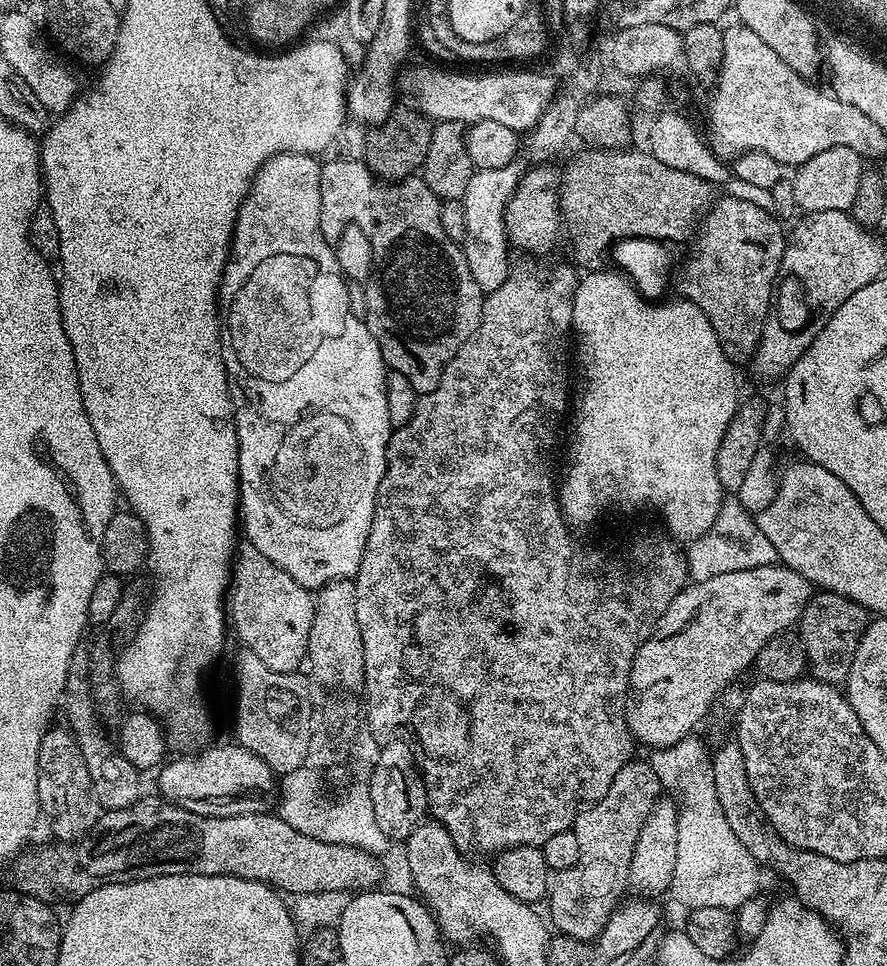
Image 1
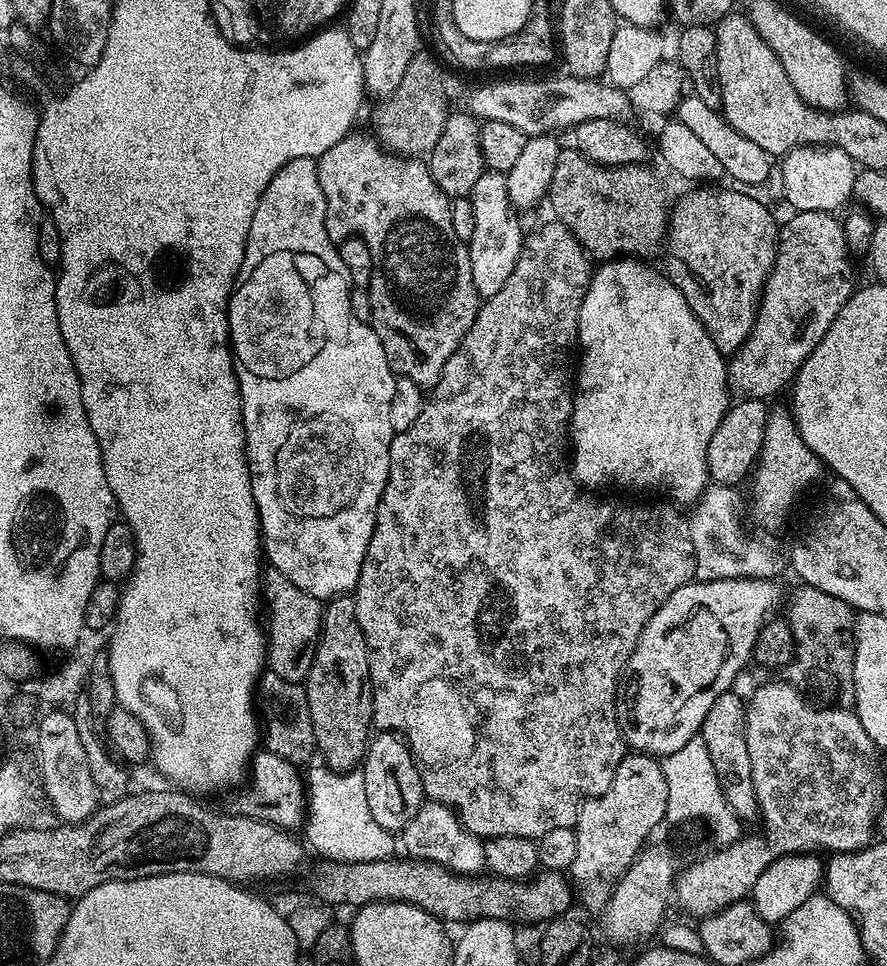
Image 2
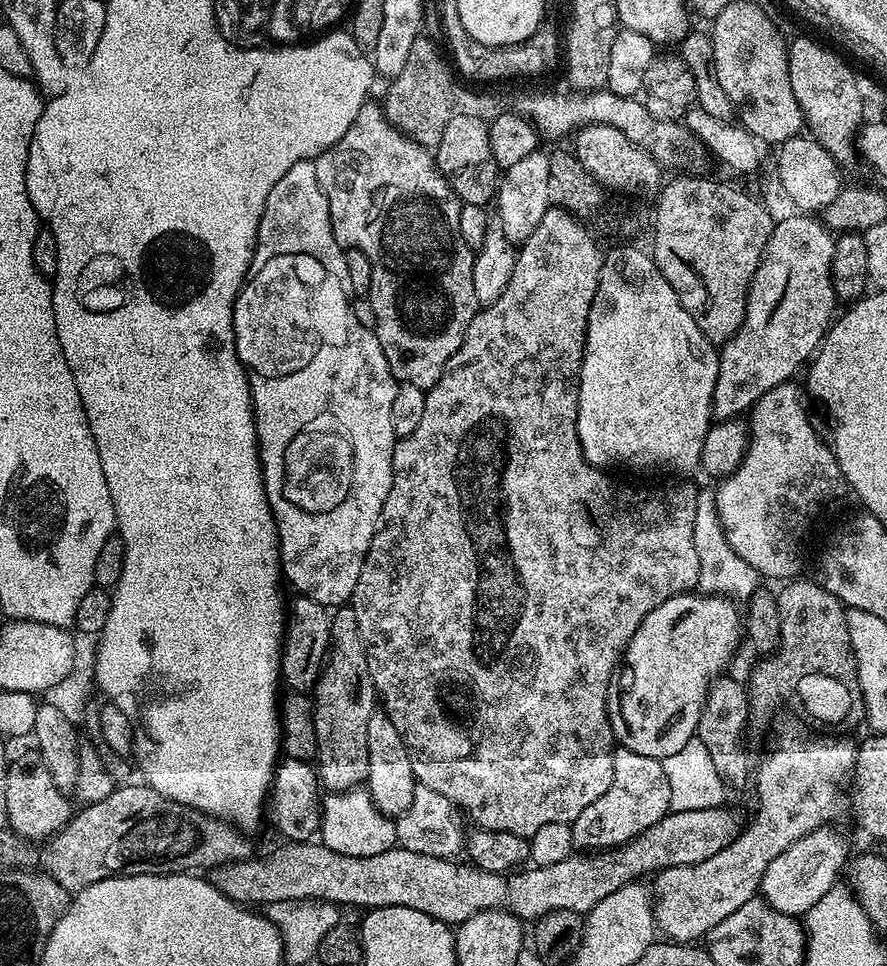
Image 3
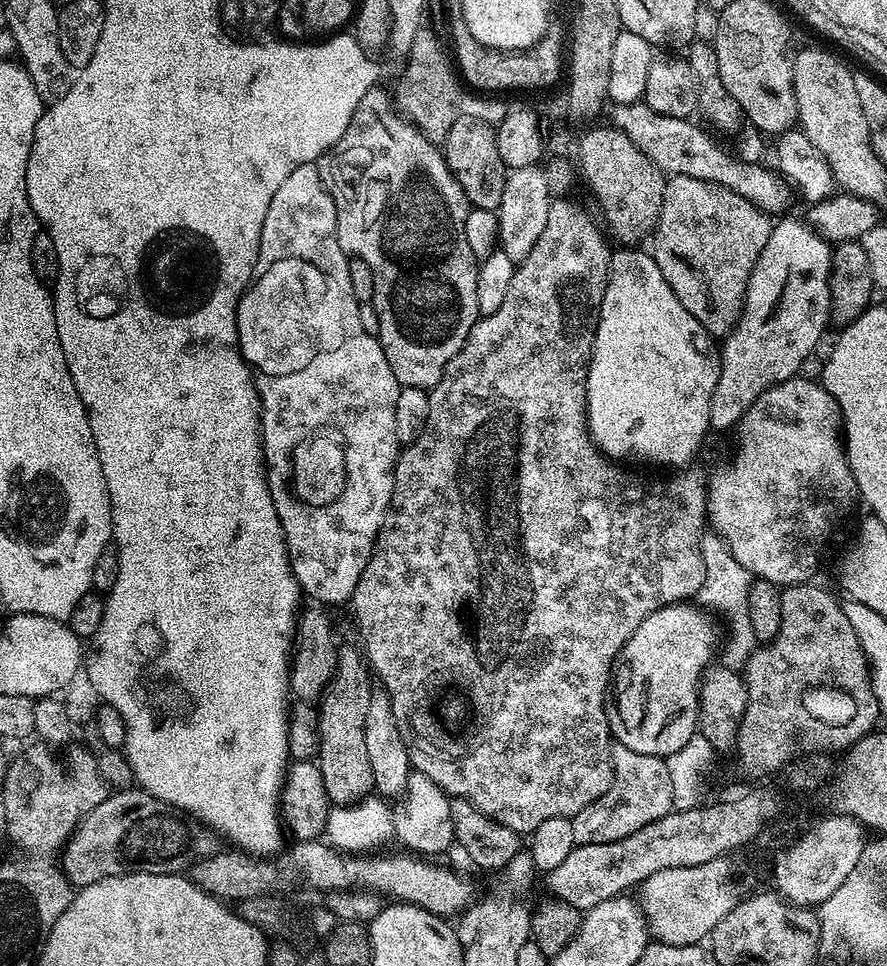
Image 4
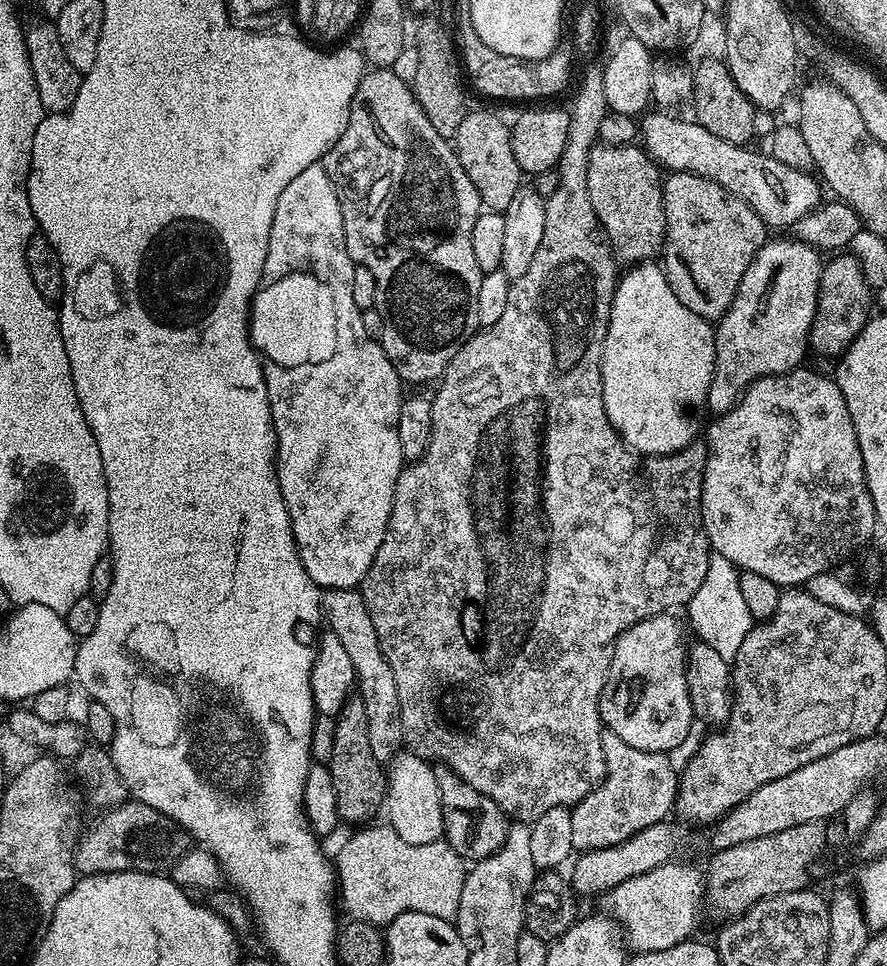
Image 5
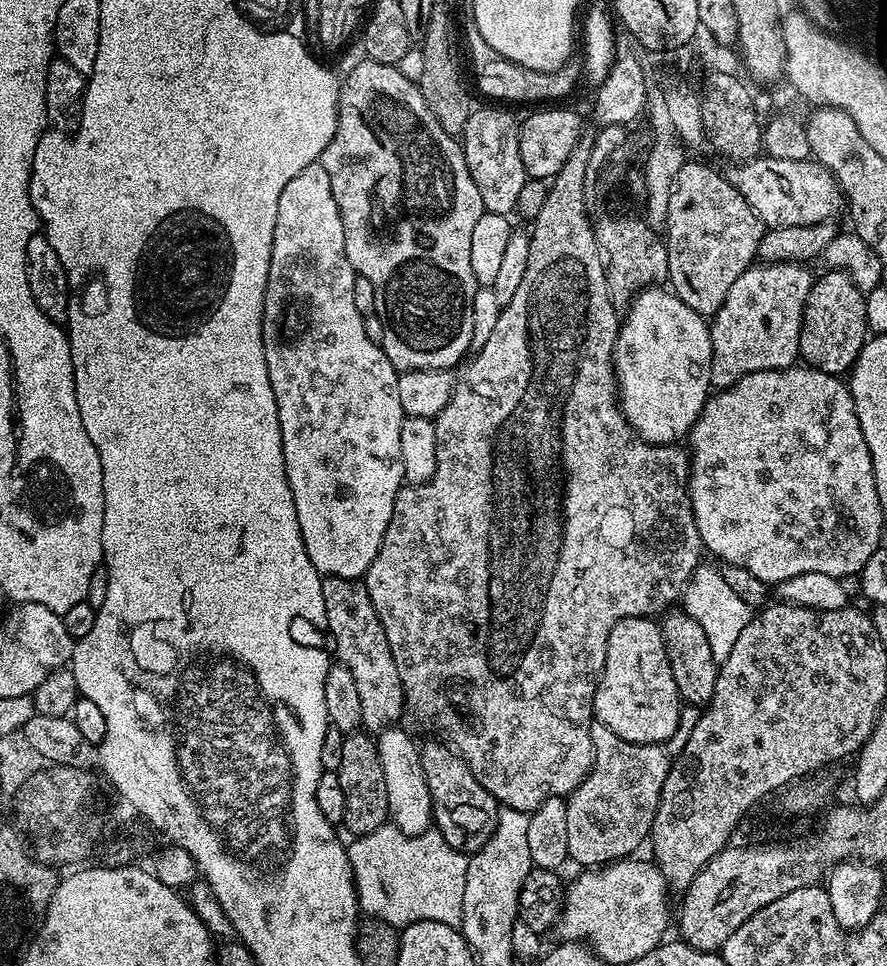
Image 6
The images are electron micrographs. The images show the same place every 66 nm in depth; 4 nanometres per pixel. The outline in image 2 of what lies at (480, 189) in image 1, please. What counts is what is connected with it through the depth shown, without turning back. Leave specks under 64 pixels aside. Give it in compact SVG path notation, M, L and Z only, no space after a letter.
M485 171L474 184L469 200L474 206L473 237L467 241L471 273L475 289L481 299L485 300L498 294L514 272L518 254L521 253L524 229L522 230L517 218L513 216L515 213L509 202L508 179L503 173Z

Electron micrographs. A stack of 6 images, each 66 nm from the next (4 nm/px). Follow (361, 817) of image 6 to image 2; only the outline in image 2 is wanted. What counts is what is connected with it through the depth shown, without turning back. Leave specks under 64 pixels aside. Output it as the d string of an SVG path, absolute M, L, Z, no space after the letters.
M351 595L333 596L324 604L320 637L316 643L314 662L310 666L310 674L303 681L306 698L310 702L310 722L314 726L314 738L319 759L336 772L349 772L355 769L364 759L370 739L372 722L372 679L368 665L368 647L362 634L362 626L358 626L356 602Z

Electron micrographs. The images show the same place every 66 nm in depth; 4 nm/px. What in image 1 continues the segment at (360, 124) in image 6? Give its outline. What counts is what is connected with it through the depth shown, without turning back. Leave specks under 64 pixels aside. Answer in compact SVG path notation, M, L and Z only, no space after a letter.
M363 159L356 160L324 160L320 166L321 170L321 198L322 210L320 211L320 229L322 230L322 238L326 238L326 242L335 246L338 238L342 238L342 230L346 230L346 226L351 224L358 225L362 230L366 230L366 238L370 238L370 246L374 246L374 266L372 267L372 278L365 287L366 296L366 316L364 323L368 325L370 334L374 338L374 342L378 342L378 350L382 350L382 358L385 365L391 371L403 374L410 381L410 386L414 386L417 394L433 392L438 386L438 382L442 378L442 370L446 370L446 366L450 362L450 358L454 358L454 354L462 347L465 342L478 330L478 322L482 314L482 306L484 305L484 297L486 293L481 290L474 282L474 277L470 274L470 267L466 262L466 254L461 245L455 244L450 238L446 238L446 230L442 230L442 218L440 217L440 205L442 203L440 197L424 184L423 179L409 178L407 180L398 180L395 182L385 182L379 176L373 174L368 169Z

